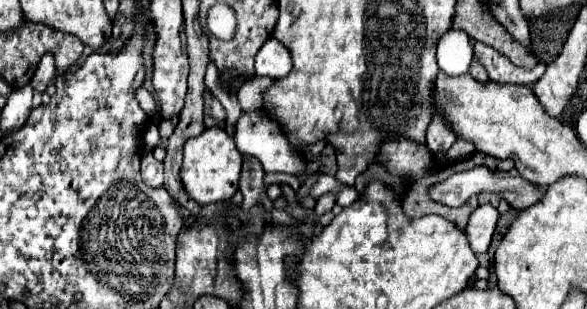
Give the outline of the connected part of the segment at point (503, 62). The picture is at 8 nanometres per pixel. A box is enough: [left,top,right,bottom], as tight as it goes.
[473,42,545,84]

